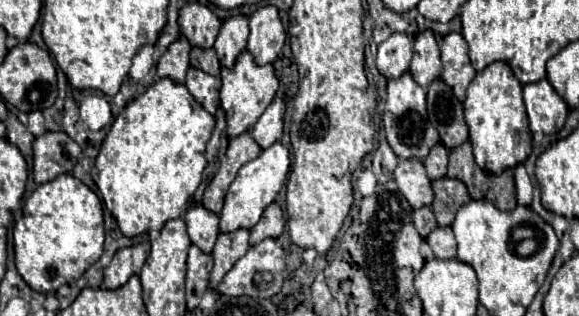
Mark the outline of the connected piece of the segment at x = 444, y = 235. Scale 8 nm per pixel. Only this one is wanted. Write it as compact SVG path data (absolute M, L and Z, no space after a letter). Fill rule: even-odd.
M437 227L435 231L431 231L431 235L427 237L429 247L433 249L433 255L437 259L455 259L457 253L457 241L453 237L451 227Z

